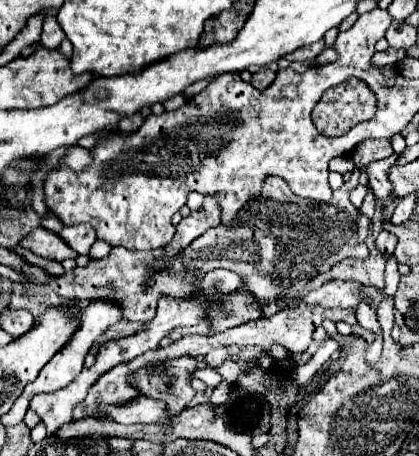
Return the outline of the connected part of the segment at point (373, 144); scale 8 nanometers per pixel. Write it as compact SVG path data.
M367 140L367 142L361 142L355 148L355 152L351 154L351 160L357 166L367 166L367 164L383 160L383 158L387 158L391 154L393 154L391 140Z

